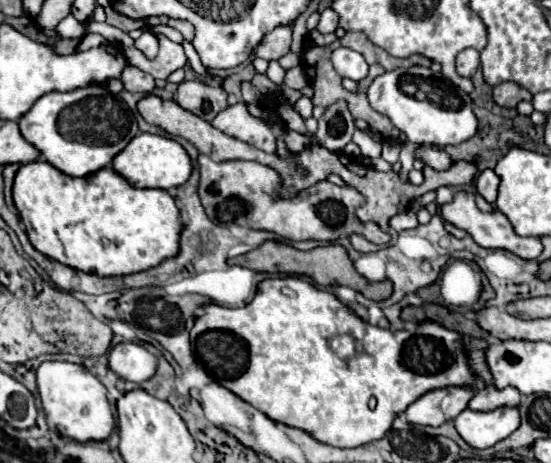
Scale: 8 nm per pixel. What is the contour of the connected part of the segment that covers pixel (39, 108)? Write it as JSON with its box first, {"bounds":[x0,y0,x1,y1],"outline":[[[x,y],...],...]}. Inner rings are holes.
{"bounds":[20,85,142,177],"outline":[[[92,85],[84,89],[72,89],[66,93],[48,93],[40,97],[34,107],[20,119],[20,131],[22,137],[32,143],[48,163],[52,163],[56,169],[70,177],[86,177],[90,173],[96,173],[112,163],[112,159],[124,151],[124,147],[142,131],[138,129],[136,117],[128,109],[128,105],[114,93],[106,89],[106,85]]]}

